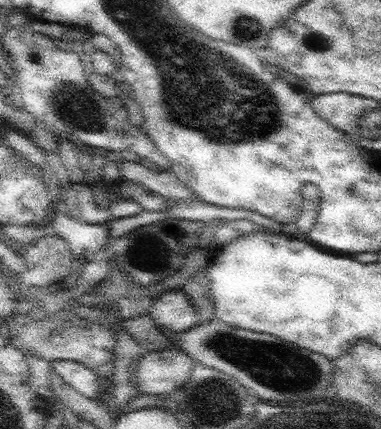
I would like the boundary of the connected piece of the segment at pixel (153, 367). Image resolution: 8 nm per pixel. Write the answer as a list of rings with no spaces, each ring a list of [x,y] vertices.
[[[174,340],[172,346],[161,352],[150,351],[145,353],[136,368],[137,388],[146,394],[172,394],[174,390],[179,390],[186,381],[190,379],[194,369],[194,360],[184,351]]]

